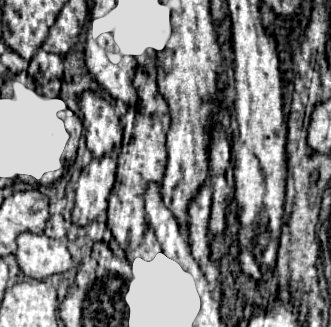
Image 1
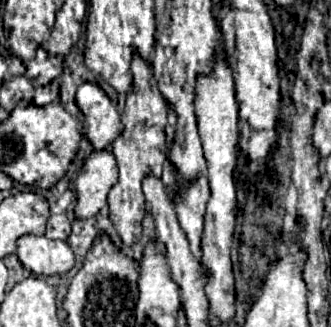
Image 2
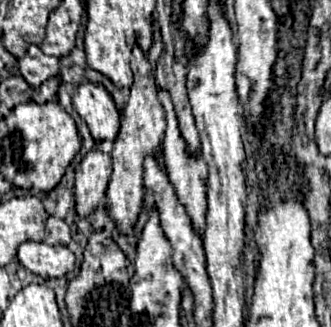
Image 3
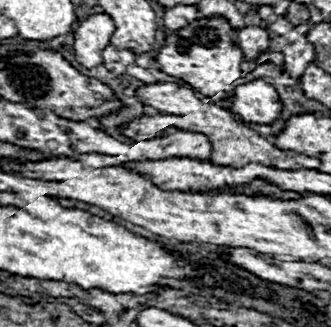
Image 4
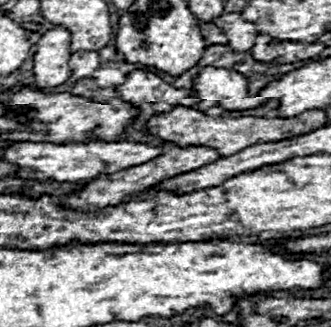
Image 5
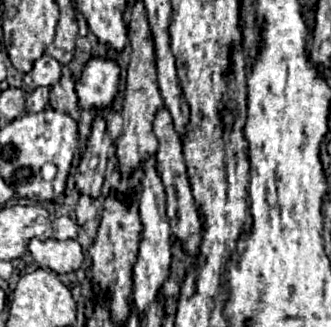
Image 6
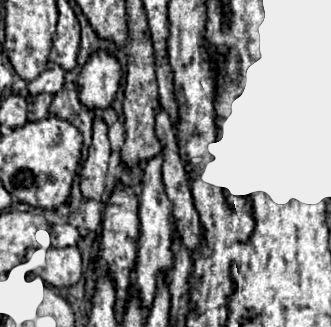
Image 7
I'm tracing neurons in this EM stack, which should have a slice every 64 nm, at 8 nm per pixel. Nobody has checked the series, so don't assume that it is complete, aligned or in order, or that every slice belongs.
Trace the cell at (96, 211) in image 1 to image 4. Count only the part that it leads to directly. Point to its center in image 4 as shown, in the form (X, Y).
(176, 99)

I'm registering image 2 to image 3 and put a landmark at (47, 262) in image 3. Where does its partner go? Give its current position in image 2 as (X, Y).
(48, 257)

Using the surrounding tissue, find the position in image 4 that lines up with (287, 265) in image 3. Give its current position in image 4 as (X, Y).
(56, 245)

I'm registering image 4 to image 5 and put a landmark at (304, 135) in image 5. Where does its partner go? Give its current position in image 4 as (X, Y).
(298, 173)

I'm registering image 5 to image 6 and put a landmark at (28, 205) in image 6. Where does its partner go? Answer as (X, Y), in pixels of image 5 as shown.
(108, 25)

